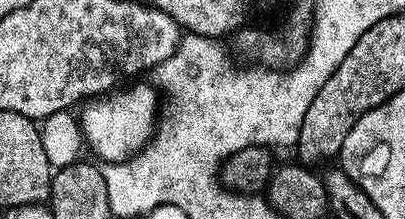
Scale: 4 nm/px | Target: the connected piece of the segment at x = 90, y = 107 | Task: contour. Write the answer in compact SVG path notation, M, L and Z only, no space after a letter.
M138 80L130 84L135 86L127 85L122 88L127 90L119 89L105 96L95 97L81 107L82 137L89 153L91 150L95 154L93 155L95 159L103 158L98 160L106 164L126 162L132 155L139 154L150 142L160 117L160 102L158 106L160 94L149 81L146 81L147 83L142 81L146 80Z

